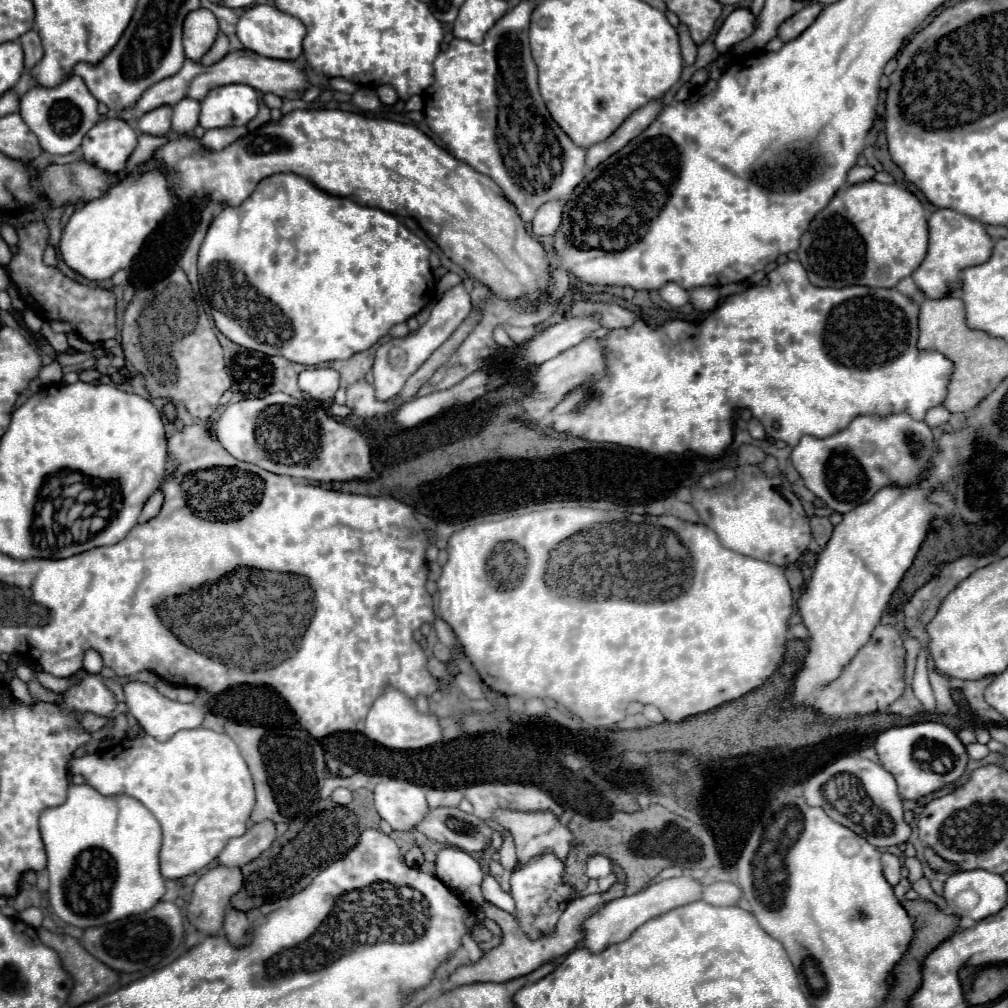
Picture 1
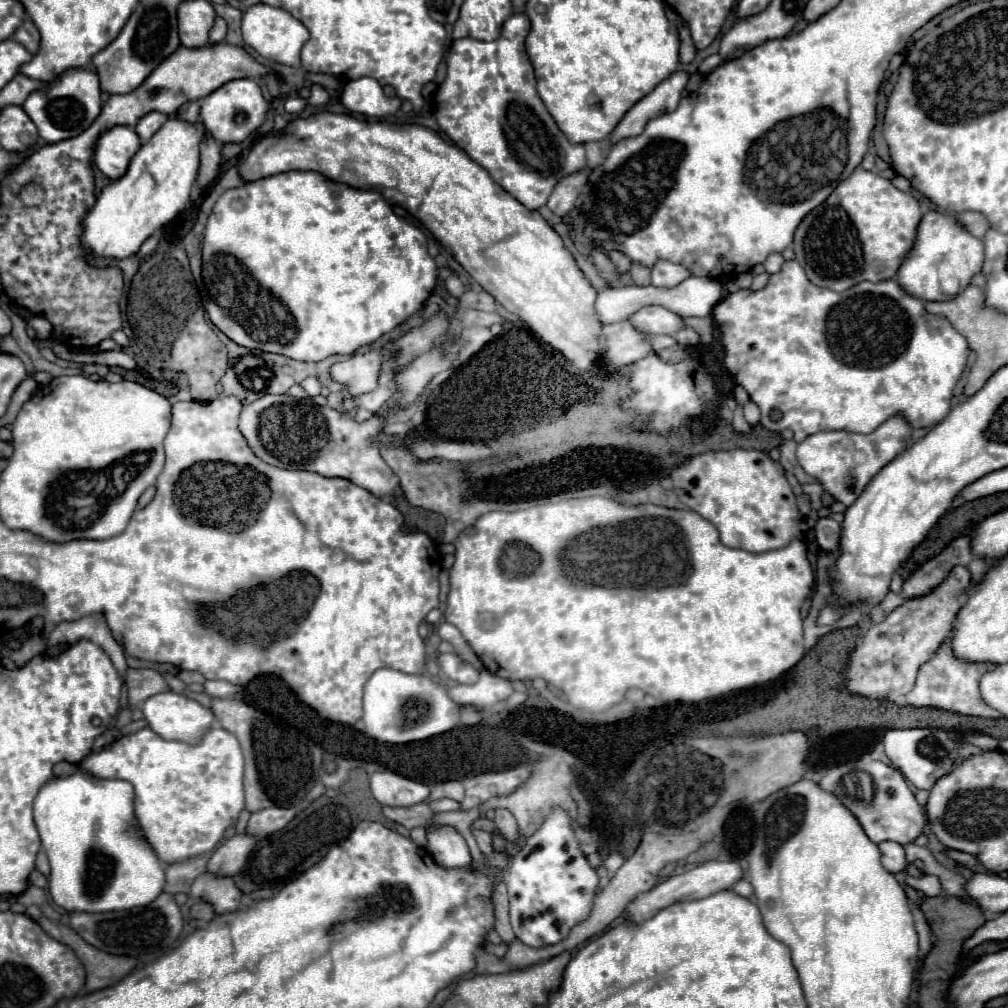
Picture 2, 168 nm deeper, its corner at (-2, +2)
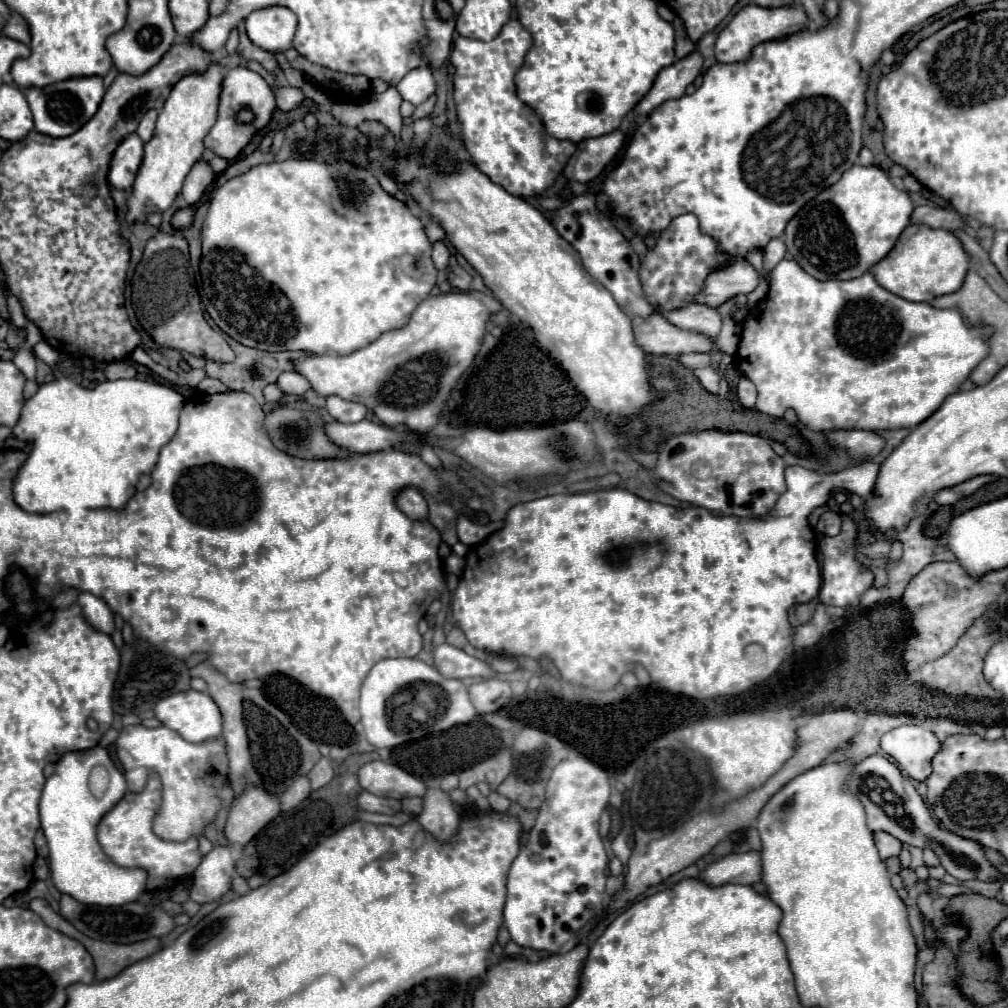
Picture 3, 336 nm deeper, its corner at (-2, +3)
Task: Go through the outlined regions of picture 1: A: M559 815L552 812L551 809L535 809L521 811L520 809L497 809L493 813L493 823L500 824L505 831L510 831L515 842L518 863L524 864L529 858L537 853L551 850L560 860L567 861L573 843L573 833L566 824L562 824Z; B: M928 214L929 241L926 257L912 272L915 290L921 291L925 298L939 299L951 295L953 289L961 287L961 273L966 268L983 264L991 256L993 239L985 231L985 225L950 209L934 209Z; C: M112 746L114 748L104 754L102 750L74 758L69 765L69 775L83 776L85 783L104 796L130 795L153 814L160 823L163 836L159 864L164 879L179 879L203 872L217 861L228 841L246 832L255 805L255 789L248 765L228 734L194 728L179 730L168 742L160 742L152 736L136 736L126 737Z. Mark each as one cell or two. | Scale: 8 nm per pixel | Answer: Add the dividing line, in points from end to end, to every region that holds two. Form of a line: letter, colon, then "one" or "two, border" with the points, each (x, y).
A: one
B: one
C: one

